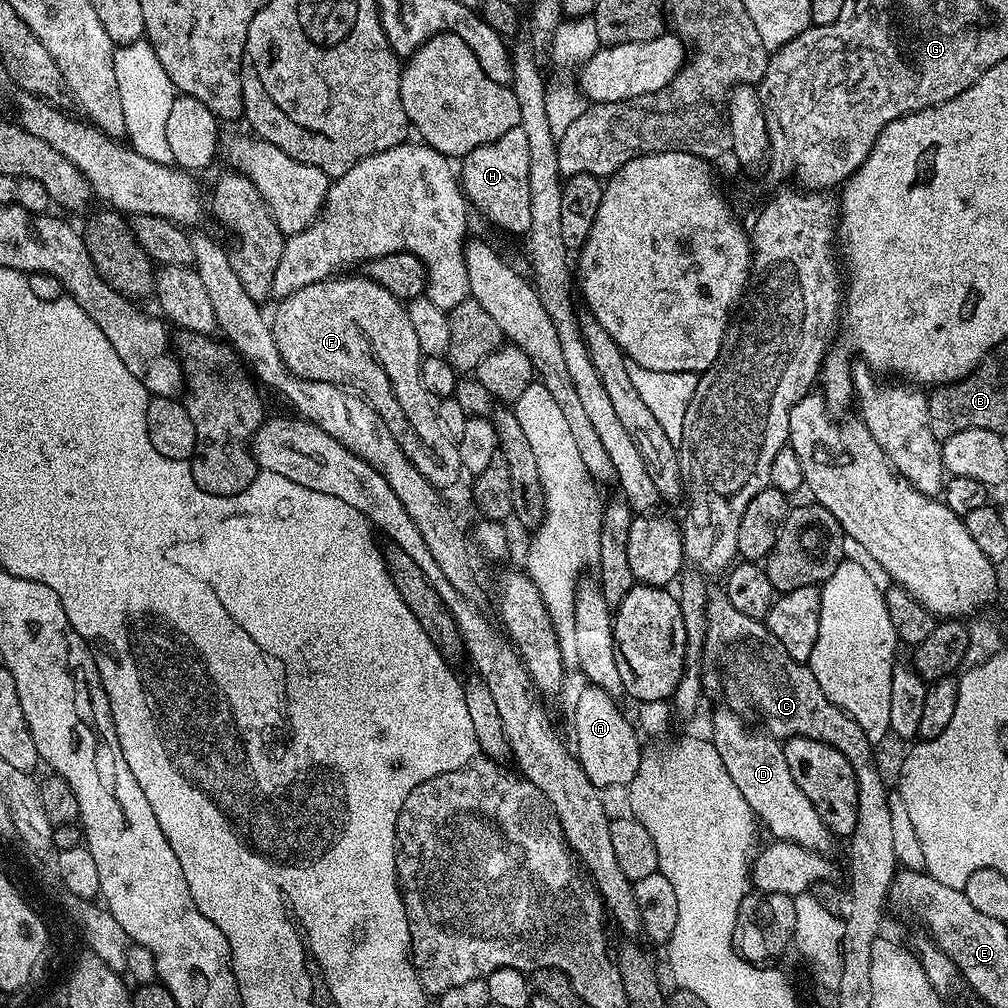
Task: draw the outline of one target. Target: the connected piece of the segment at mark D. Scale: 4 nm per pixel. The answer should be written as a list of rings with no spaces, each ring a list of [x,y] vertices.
[[[720,706],[712,716],[710,739],[734,786],[738,786],[742,798],[746,798],[757,821],[768,827],[772,840],[785,840],[811,852],[831,853],[834,833],[828,829],[818,810],[814,810],[814,802],[798,790],[798,782],[794,782],[794,774],[790,774],[790,766],[786,766],[783,743],[759,727],[751,728],[744,720],[747,719],[741,713],[727,706]]]

